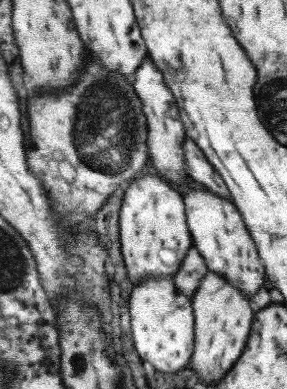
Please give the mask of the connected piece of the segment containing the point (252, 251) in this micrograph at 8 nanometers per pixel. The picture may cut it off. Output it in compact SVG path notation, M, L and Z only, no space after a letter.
M206 187L190 188L184 196L191 235L196 248L206 259L209 271L218 272L228 278L246 296L254 295L263 287L267 271L239 207L230 198L224 198Z

